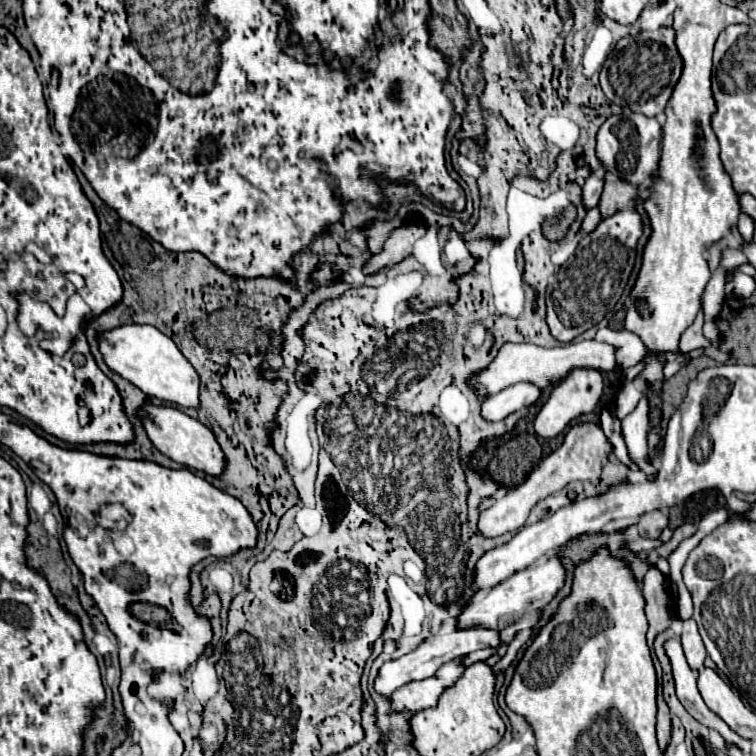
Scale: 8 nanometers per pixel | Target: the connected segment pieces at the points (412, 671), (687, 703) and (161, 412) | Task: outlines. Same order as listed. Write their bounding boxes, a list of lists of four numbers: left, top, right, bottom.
[[376,625,500,695],[664,637,750,751],[142,405,226,477]]

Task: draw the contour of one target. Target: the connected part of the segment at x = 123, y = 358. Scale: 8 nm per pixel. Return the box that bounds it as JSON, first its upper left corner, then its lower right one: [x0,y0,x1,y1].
[100,325,200,407]

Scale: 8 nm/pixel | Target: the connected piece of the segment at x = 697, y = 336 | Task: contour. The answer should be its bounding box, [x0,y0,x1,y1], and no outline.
[680,311,712,353]

